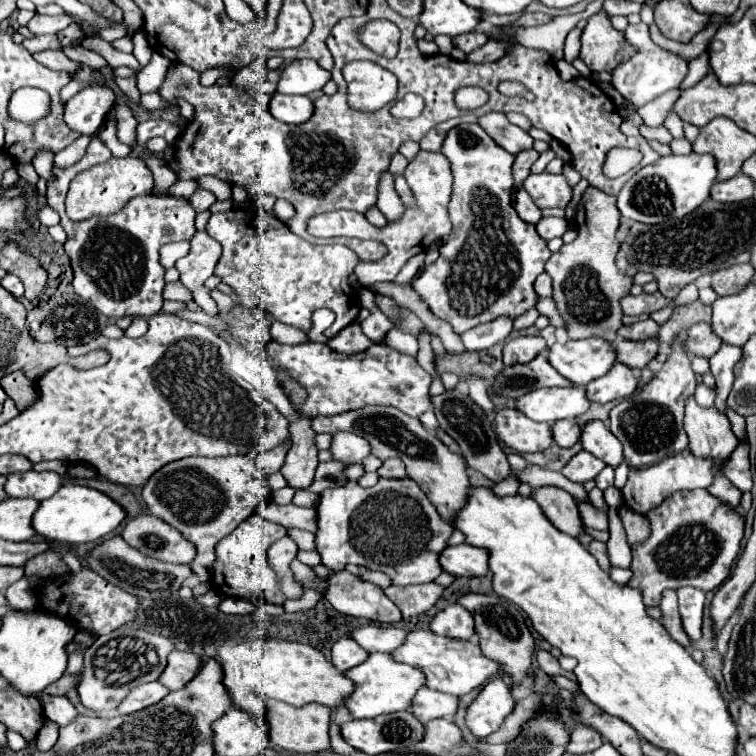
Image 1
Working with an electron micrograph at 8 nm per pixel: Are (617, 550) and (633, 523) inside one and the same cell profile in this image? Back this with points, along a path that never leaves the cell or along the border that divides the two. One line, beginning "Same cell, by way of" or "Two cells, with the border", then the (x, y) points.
Two cells, with the border (617, 509), (618, 514), (620, 514), (620, 520), (622, 520), (622, 524), (625, 530), (625, 539), (628, 541), (628, 544), (631, 547)

